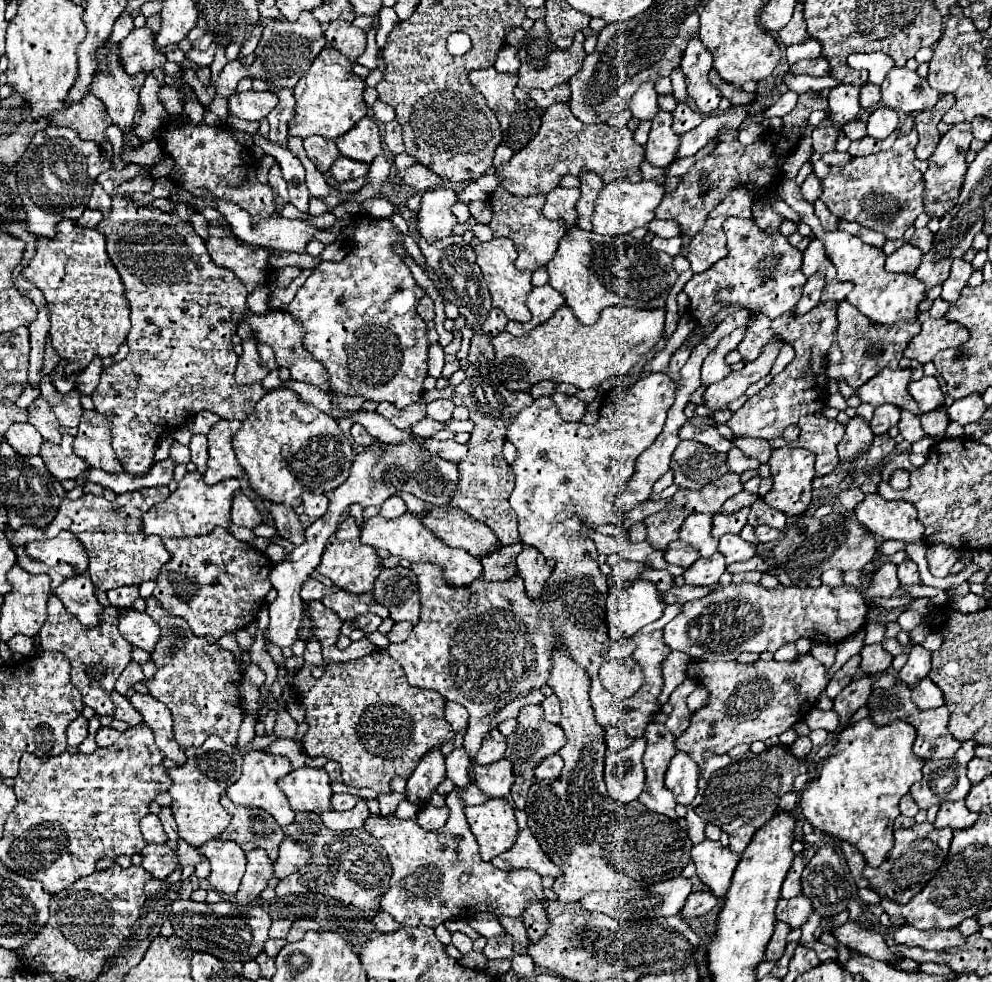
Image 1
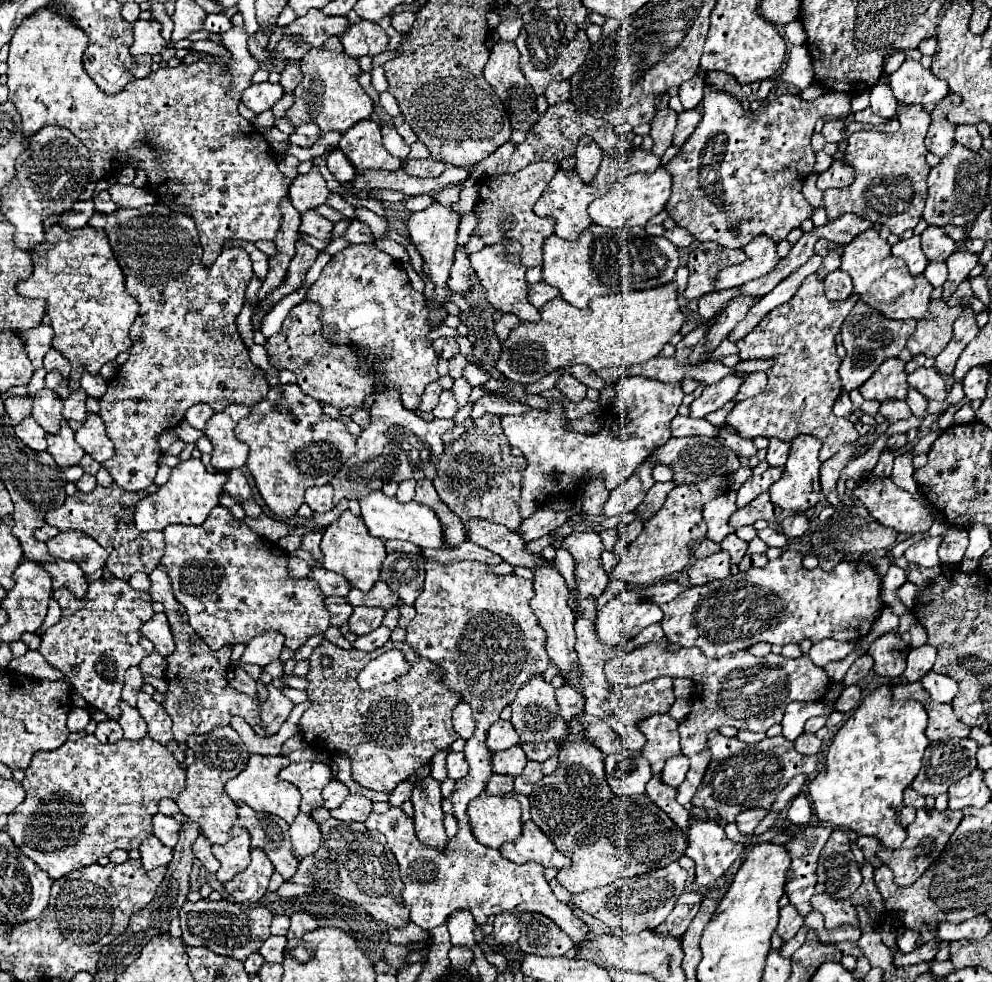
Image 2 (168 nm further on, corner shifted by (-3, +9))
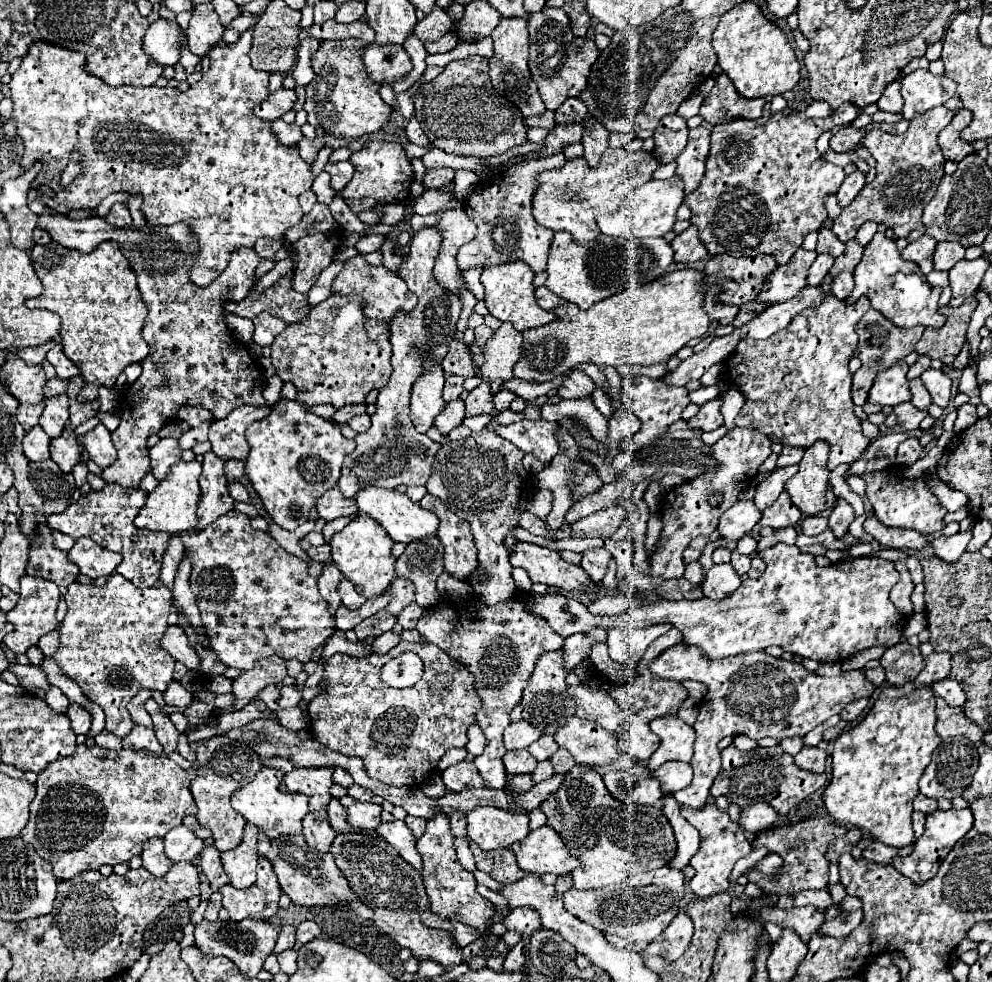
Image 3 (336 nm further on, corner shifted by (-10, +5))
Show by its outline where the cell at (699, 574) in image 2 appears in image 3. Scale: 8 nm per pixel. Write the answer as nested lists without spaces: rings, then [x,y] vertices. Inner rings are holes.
[[[715,564],[701,584],[707,598],[727,598],[741,586],[741,578],[731,564]]]

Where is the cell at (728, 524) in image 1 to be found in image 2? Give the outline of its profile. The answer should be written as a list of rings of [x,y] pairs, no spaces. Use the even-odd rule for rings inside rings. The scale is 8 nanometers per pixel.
[[[764,492],[758,498],[754,498],[748,506],[738,508],[732,516],[730,516],[730,526],[732,528],[742,528],[746,524],[754,524],[756,520],[768,520],[768,522],[778,522],[782,516],[782,508],[776,508],[770,502],[770,494]]]

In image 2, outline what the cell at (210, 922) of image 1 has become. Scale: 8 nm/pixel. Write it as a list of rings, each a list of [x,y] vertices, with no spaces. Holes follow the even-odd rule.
[[[202,898],[198,902],[184,902],[178,912],[182,938],[188,946],[204,946],[216,954],[232,956],[244,962],[252,952],[258,952],[262,944],[270,936],[272,912],[262,904],[236,904],[230,900],[208,900]]]

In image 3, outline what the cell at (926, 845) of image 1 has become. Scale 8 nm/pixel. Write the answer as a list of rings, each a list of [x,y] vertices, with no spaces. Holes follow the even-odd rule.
[[[963,808],[963,810],[935,810],[931,814],[927,814],[927,824],[925,824],[925,834],[915,840],[915,848],[909,856],[905,858],[895,858],[893,860],[893,866],[907,878],[911,878],[917,886],[919,884],[925,884],[927,880],[931,880],[935,876],[935,872],[939,870],[941,862],[945,860],[945,856],[951,852],[951,848],[971,830],[973,826],[973,814],[969,808]]]

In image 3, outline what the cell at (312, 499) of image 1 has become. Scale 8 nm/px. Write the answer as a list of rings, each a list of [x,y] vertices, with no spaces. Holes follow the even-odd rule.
[[[331,488],[317,500],[317,512],[323,520],[331,522],[341,516],[355,516],[359,510],[353,498],[345,498],[339,488]]]

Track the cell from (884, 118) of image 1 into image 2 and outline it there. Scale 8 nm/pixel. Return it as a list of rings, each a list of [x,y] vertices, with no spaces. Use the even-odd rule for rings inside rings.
[[[876,84],[870,88],[870,108],[872,112],[876,112],[886,120],[892,120],[896,116],[898,102],[892,96],[892,90],[888,88],[888,84]]]

